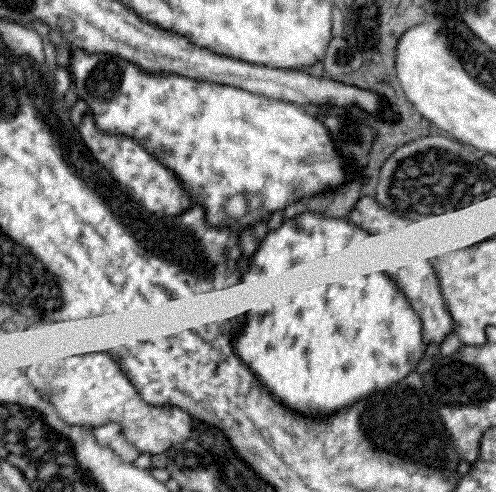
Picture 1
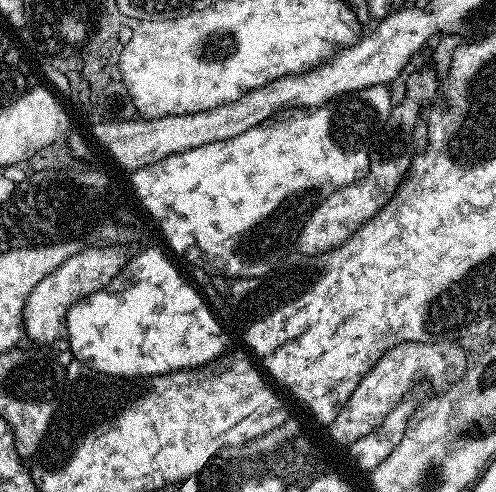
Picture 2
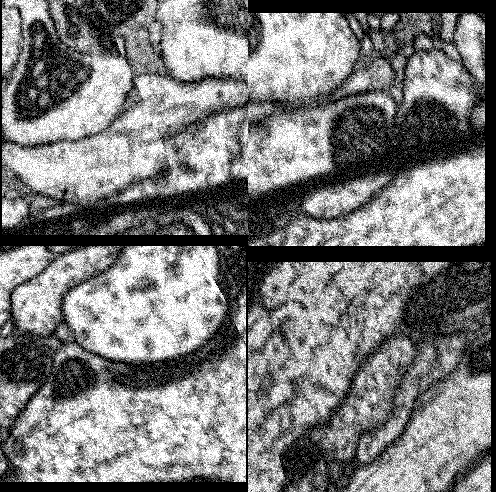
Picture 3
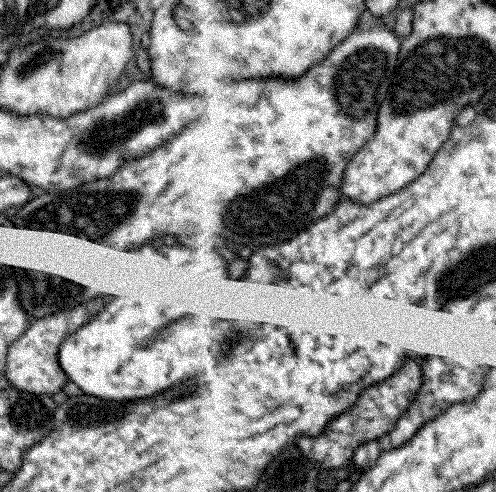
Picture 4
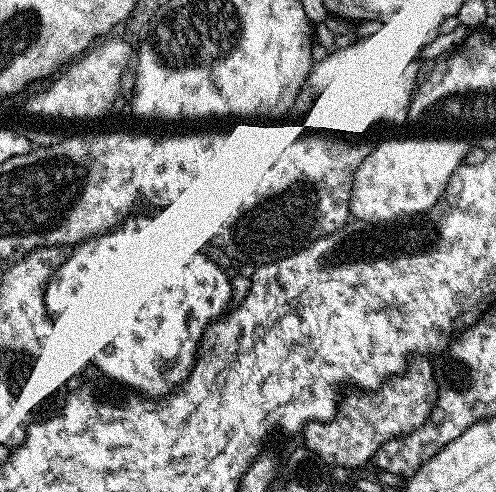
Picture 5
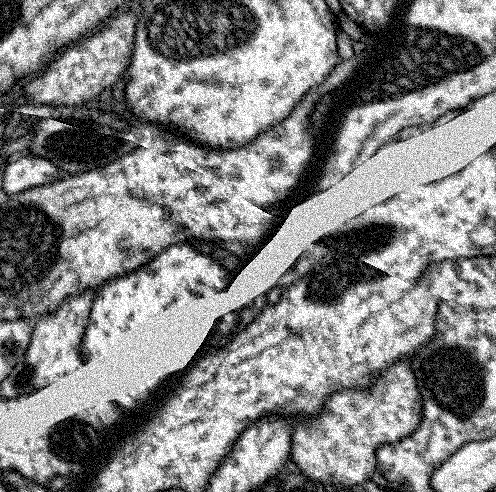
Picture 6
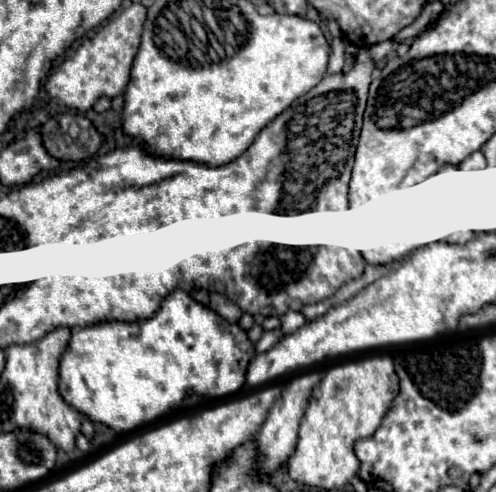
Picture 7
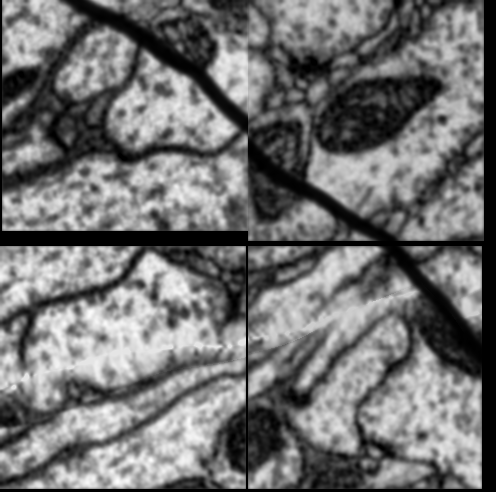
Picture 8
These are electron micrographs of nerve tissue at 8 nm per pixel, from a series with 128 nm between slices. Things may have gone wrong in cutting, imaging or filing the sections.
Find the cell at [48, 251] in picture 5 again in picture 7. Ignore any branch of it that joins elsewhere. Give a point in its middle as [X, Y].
[28, 395]

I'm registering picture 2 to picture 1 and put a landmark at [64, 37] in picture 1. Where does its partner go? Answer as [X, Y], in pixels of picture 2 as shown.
[410, 70]

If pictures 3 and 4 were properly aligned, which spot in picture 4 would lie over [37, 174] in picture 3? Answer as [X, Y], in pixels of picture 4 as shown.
[23, 159]

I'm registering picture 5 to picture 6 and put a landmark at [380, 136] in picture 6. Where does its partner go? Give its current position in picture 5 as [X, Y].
[444, 168]

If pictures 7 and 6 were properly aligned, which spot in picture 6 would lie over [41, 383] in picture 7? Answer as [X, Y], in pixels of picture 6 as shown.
[58, 361]

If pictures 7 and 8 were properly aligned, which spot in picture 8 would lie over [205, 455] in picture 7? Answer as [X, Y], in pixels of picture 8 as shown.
[229, 426]

